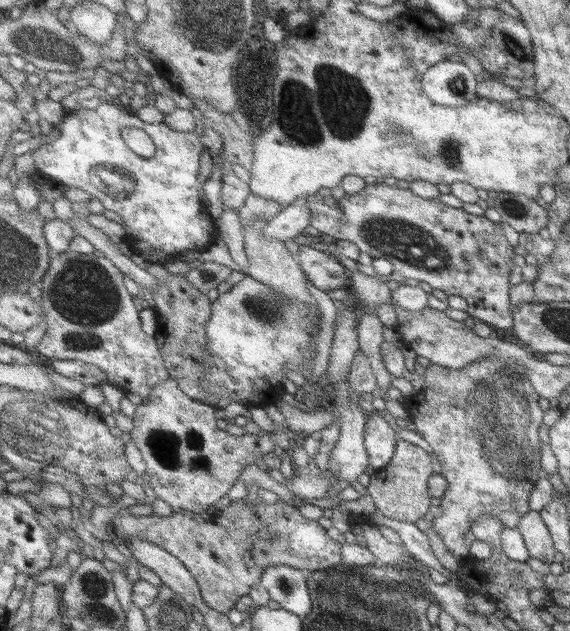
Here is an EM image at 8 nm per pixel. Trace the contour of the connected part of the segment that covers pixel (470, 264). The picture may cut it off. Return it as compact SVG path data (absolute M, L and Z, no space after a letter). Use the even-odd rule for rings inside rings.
M368 184L362 192L346 194L340 200L340 205L330 207L323 202L312 204L312 227L323 233L324 237L331 235L337 240L351 241L361 250L360 271L366 275L380 277L382 281L398 281L406 283L406 279L417 279L429 283L432 288L441 289L449 296L458 295L469 301L469 315L478 317L478 321L486 323L491 328L510 330L513 327L513 311L510 311L508 301L508 275L512 269L512 247L506 243L500 225L488 221L484 217L472 215L462 209L454 209L443 203L440 198L426 199L416 195L410 188L403 189L387 184ZM376 259L387 259L394 265L394 271L389 276L376 272Z

